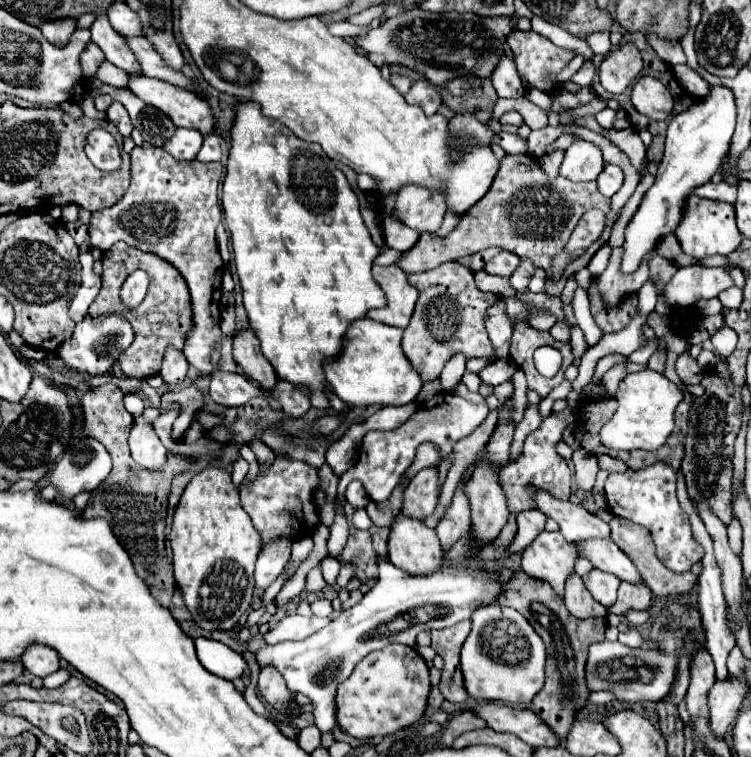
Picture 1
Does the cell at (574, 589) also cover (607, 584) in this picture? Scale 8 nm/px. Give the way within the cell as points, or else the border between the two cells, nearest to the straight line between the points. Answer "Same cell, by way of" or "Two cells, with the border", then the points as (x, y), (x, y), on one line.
Two cells, with the border (582, 576), (583, 583), (591, 592), (591, 595), (608, 608)

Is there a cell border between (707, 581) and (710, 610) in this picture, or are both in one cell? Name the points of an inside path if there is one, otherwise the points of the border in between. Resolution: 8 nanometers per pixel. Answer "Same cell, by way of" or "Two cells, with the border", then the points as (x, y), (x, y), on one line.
Same cell, by way of (706, 596)

